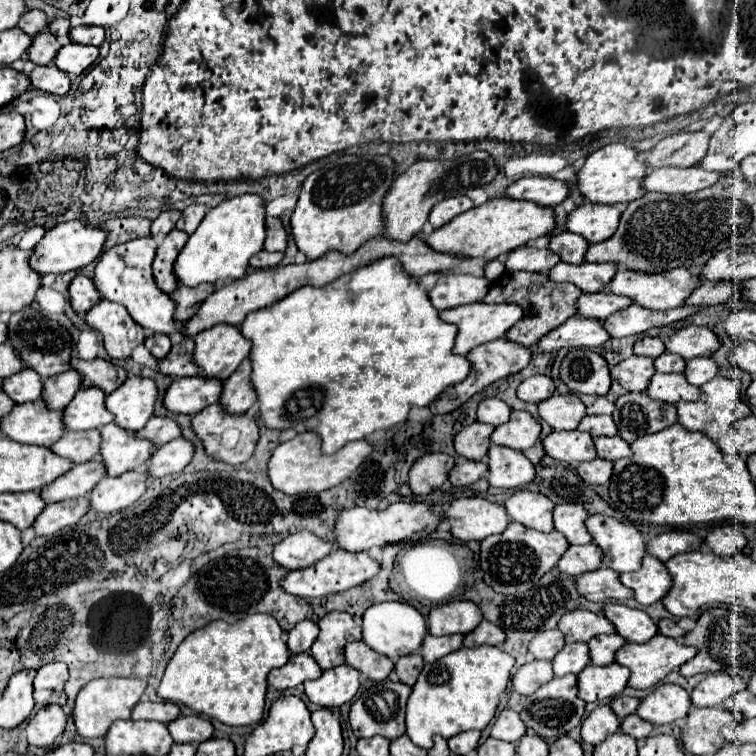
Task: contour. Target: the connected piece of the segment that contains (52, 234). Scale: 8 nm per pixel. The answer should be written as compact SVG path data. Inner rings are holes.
M81 220L61 222L45 232L45 236L35 246L35 250L29 258L29 266L39 274L63 274L63 272L71 272L71 270L81 270L99 258L105 236L107 236L105 230L89 228Z

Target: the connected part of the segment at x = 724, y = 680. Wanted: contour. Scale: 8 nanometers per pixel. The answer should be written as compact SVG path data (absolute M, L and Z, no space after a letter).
M709 674L691 692L695 706L719 706L735 692L747 688L747 684L731 674Z

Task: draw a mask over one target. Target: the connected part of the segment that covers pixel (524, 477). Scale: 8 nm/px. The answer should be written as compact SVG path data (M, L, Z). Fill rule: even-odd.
M507 446L489 448L489 484L495 488L521 488L535 478L535 468L523 452Z

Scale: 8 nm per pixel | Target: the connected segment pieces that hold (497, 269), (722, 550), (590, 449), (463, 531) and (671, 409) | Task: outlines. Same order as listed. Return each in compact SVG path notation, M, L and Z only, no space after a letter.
M493 260L484 267L484 274L491 283L496 282L505 273L504 266L497 260Z
M717 526L709 530L703 540L705 548L717 556L731 556L737 550L743 550L747 544L747 538L733 526Z
M551 432L543 440L545 452L559 460L559 462L569 462L569 464L579 464L585 460L597 458L593 438L587 432Z
M459 498L443 512L443 520L449 524L449 532L457 540L483 540L491 534L499 534L509 524L509 516L501 504L493 504L485 498Z
M627 392L617 398L613 420L619 436L631 444L645 434L655 434L675 424L677 410L673 404L649 398L647 392Z

